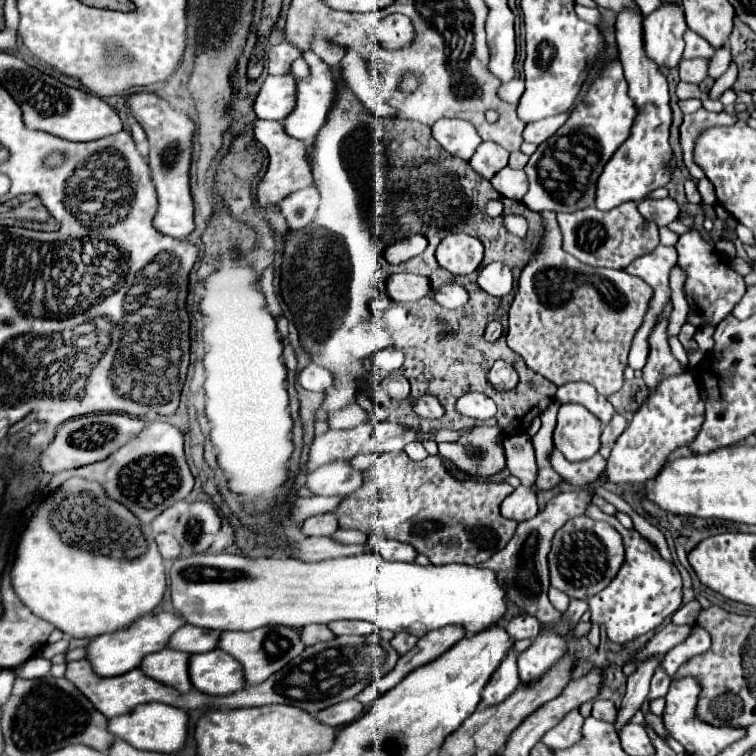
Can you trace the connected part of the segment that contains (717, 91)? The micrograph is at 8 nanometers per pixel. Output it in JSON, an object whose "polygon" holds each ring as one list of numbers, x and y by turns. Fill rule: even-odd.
{"polygon":[[731,62,726,72,714,82,714,86,712,86,712,90,710,90,710,98,712,98,712,100,720,98,720,94,722,94,724,90,732,88,732,84,736,82,736,78,738,78,738,68,734,68,734,62]]}

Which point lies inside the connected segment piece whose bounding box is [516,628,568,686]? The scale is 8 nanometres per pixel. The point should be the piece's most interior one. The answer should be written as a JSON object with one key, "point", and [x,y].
{"point":[548,649]}

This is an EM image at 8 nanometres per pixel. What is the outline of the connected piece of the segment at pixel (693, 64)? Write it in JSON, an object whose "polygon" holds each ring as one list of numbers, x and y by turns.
{"polygon":[[702,58,682,60,680,62,680,80,700,84,706,78,706,70,708,70,708,62]]}

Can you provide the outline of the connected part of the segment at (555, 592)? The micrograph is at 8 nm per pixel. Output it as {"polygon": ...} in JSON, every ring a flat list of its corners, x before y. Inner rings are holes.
{"polygon":[[552,586,549,588,548,598,552,602,552,605,560,612,565,612,571,601,571,598,567,594]]}

